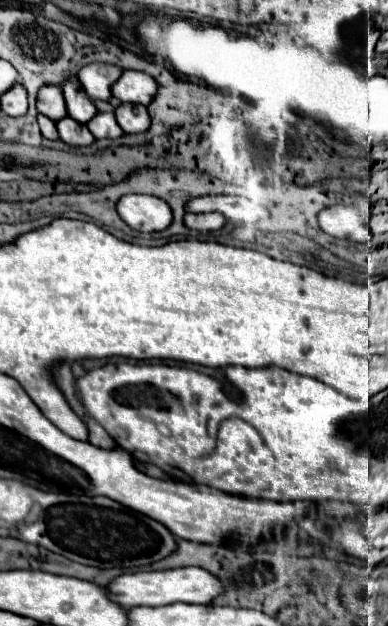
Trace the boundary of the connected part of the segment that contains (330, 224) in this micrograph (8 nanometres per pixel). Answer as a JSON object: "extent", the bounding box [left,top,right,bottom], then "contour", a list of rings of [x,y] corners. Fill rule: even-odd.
{"extent":[318,205,372,243],"contour":[[[332,205],[326,207],[318,213],[318,225],[324,233],[336,237],[336,239],[346,239],[346,241],[356,241],[356,243],[370,243],[372,233],[360,215],[356,207],[350,205]]]}

